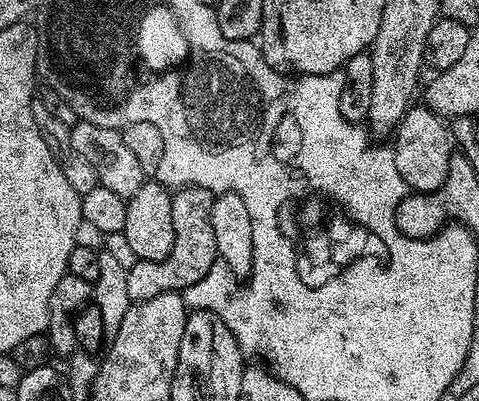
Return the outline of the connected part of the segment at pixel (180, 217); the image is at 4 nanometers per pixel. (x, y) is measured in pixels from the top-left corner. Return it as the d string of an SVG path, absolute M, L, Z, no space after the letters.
M179 188L172 195L172 230L174 241L172 242L172 254L160 262L148 262L137 260L131 268L126 269L128 274L128 294L131 301L137 302L156 298L156 294L165 292L181 292L182 289L200 282L212 270L212 266L218 259L216 250L216 237L212 234L212 206L214 205L215 193L209 188Z

